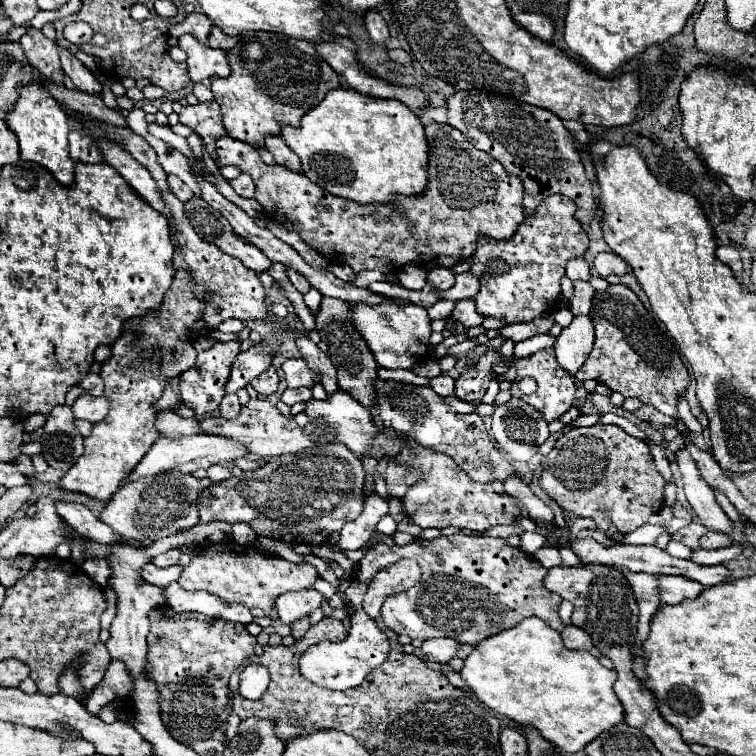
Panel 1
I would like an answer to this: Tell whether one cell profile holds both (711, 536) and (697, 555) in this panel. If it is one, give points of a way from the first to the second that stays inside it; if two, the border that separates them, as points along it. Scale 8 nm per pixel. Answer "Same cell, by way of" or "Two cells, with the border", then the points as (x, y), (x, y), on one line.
Two cells, with the border (699, 548), (704, 548), (707, 550), (718, 550), (726, 547), (731, 547), (733, 544), (735, 544)

